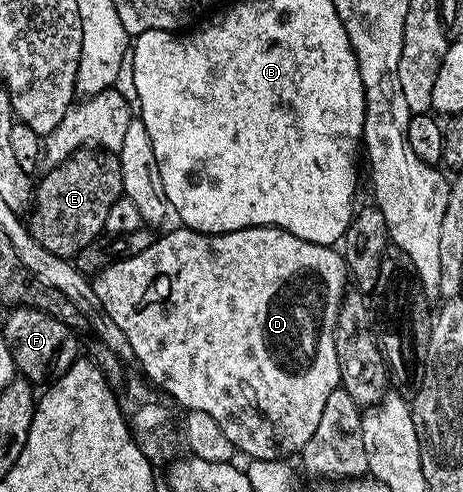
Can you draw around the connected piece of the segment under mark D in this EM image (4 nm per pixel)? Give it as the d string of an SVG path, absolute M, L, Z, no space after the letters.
M177 226L174 232L158 235L156 242L147 246L134 256L116 260L102 272L92 277L95 294L99 294L99 302L107 309L107 314L127 334L127 342L131 342L131 350L138 360L140 371L154 385L160 386L168 396L174 396L177 403L188 411L206 411L219 424L223 434L231 440L236 451L249 460L280 460L289 455L300 453L307 446L311 434L315 434L315 426L319 426L319 417L323 414L323 406L327 406L327 397L341 383L339 358L335 338L337 337L337 315L341 300L347 291L347 269L344 255L336 247L328 244L312 244L303 238L295 238L282 228L244 228L234 232L197 232L193 228Z

